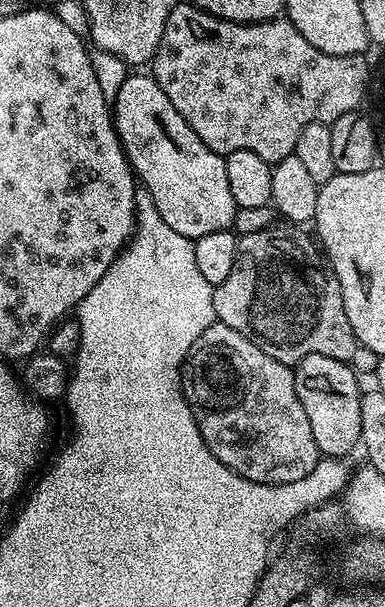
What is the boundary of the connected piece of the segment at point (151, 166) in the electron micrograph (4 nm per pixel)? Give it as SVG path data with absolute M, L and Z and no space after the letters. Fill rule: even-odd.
M142 73L127 74L124 85L120 85L112 101L114 130L118 132L122 150L125 151L126 158L130 160L130 170L136 176L137 182L152 197L160 217L164 217L164 222L171 229L176 229L176 233L188 237L191 241L204 237L204 233L231 230L239 207L232 197L232 189L228 186L225 158L215 151L210 151L208 145L204 145L204 141L196 137L192 125L188 125L188 121L180 117L176 105L168 101L168 93L160 89L153 74L138 74Z

